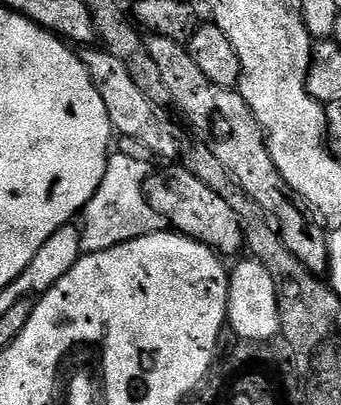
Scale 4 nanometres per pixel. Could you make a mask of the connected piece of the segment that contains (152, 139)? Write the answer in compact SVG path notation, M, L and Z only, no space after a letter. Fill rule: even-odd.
M88 48L85 49L88 51L83 51L84 66L90 72L92 83L102 96L102 104L106 104L106 112L112 121L113 131L120 138L142 140L142 144L146 144L146 148L150 148L157 159L175 159L178 154L178 141L176 142L175 136L168 131L167 124L160 119L160 114L156 111L159 109L153 102L146 100L146 96L142 96L142 92L138 88L138 84L134 84L134 80L130 80L130 76L126 72L126 64L122 64L122 60L118 60L103 48L92 49L96 48Z

